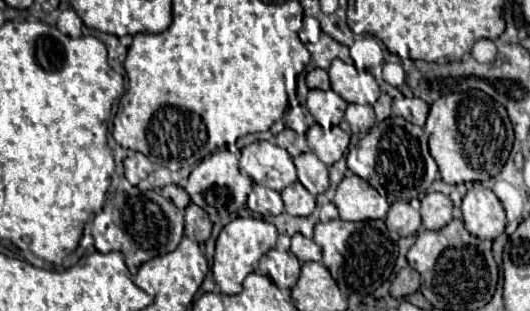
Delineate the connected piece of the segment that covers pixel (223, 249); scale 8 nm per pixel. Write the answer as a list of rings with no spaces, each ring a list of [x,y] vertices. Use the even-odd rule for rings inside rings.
[[[234,218],[232,222],[228,222],[216,240],[216,254],[214,254],[214,264],[212,264],[214,282],[218,284],[220,292],[240,294],[244,278],[258,270],[258,260],[276,246],[276,238],[278,238],[276,226],[266,220]]]

